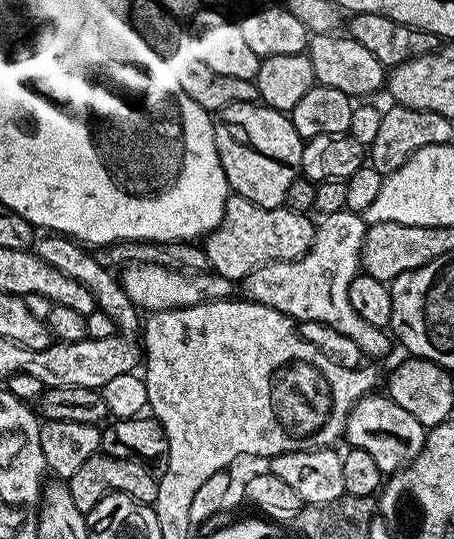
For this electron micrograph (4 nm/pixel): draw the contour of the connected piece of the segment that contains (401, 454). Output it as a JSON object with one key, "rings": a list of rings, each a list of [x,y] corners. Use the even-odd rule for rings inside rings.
{"rings":[[[367,395],[353,407],[346,420],[344,441],[349,448],[368,451],[376,459],[376,467],[384,475],[393,475],[411,465],[420,455],[426,442],[427,426],[420,423],[409,411],[404,411],[389,395]]]}

